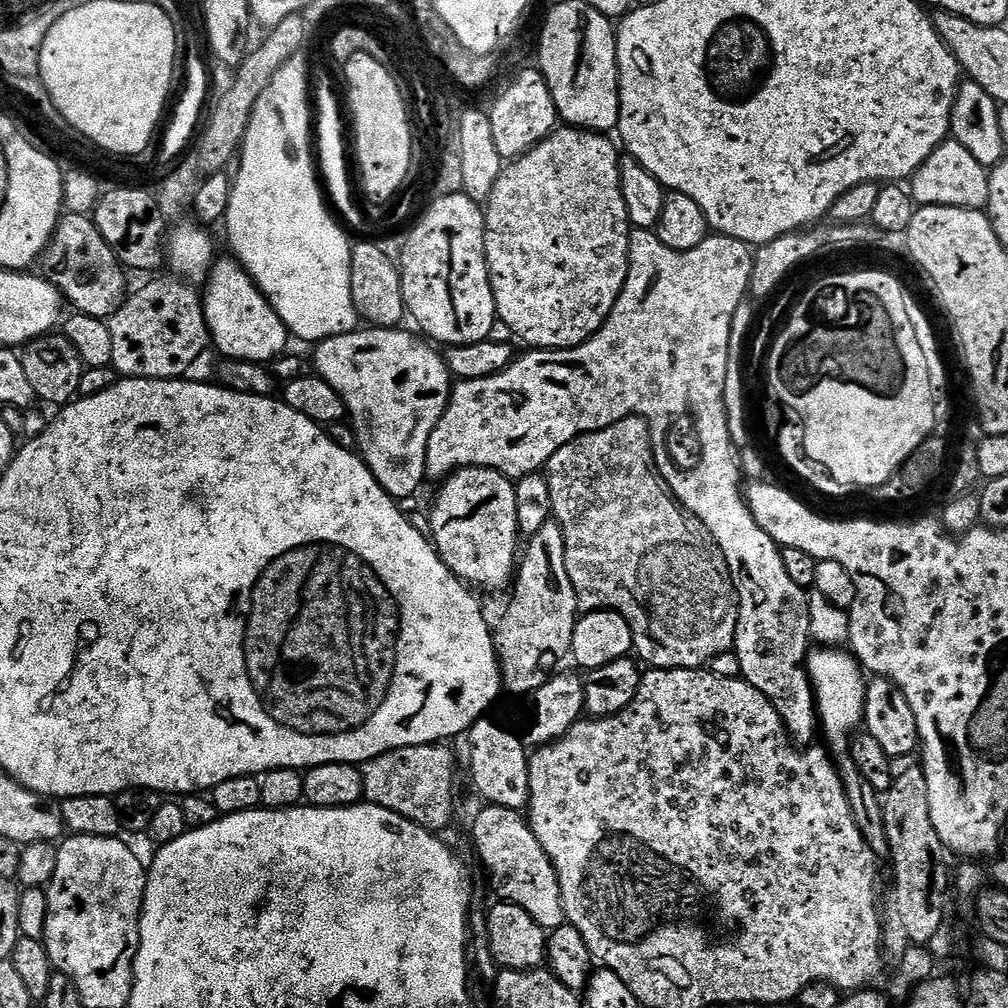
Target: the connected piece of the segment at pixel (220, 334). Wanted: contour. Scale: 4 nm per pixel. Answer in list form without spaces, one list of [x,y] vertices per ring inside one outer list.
[[[235,258],[217,259],[208,274],[202,292],[206,326],[211,336],[211,347],[230,360],[245,360],[267,365],[268,360],[280,356],[290,341],[288,327],[278,318],[274,306],[260,293],[260,288],[248,277],[240,261]]]

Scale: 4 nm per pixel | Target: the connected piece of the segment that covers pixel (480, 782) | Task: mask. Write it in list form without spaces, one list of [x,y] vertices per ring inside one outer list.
[[[483,716],[467,734],[472,782],[487,803],[521,811],[529,800],[528,750],[519,735],[498,720]]]

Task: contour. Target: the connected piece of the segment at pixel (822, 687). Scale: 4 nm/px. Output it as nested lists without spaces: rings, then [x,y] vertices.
[[[836,646],[817,647],[809,655],[806,667],[808,678],[812,681],[818,724],[822,729],[822,736],[828,739],[827,747],[833,753],[847,753],[857,731],[855,728],[859,729],[864,722],[864,703],[868,694],[865,669],[860,667],[859,660],[851,651],[841,650]]]

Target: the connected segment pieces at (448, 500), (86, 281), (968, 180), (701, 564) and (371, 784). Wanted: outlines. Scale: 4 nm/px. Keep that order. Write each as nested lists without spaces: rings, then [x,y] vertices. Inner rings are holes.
[[[459,468],[439,488],[436,501],[430,504],[430,539],[442,562],[469,586],[485,588],[488,592],[511,589],[518,567],[518,553],[522,548],[515,483],[493,468]]]
[[[73,212],[61,215],[48,249],[42,257],[43,275],[59,290],[61,297],[73,304],[81,316],[108,320],[123,307],[130,295],[128,276],[120,259],[110,250],[92,216]]]
[[[949,138],[932,151],[930,158],[926,158],[926,162],[922,162],[922,166],[918,166],[918,170],[910,178],[910,191],[913,200],[920,206],[950,206],[951,208],[984,210],[987,209],[990,198],[988,173],[989,169],[984,168],[982,162],[978,162],[978,158],[974,158],[974,154],[970,154],[970,150],[966,150],[966,146]]]
[[[641,416],[622,418],[622,422],[614,422],[614,426],[580,436],[577,440],[571,440],[566,446],[562,446],[562,450],[558,450],[558,454],[554,454],[554,458],[550,458],[550,462],[546,465],[546,475],[550,488],[552,515],[556,523],[560,525],[566,542],[566,570],[570,574],[570,582],[574,582],[576,600],[584,612],[601,610],[620,612],[622,618],[626,618],[632,631],[632,646],[635,655],[645,665],[648,663],[648,666],[652,668],[703,669],[711,665],[718,654],[733,651],[736,643],[740,601],[736,599],[736,585],[732,583],[732,575],[726,566],[726,558],[718,542],[714,542],[710,530],[706,530],[704,523],[691,512],[684,511],[677,504],[675,496],[668,491],[668,485],[656,469],[656,455],[652,449],[652,435],[648,429],[648,423]]]
[[[444,744],[395,748],[361,765],[365,801],[394,810],[428,831],[442,832],[454,816],[454,756]]]

